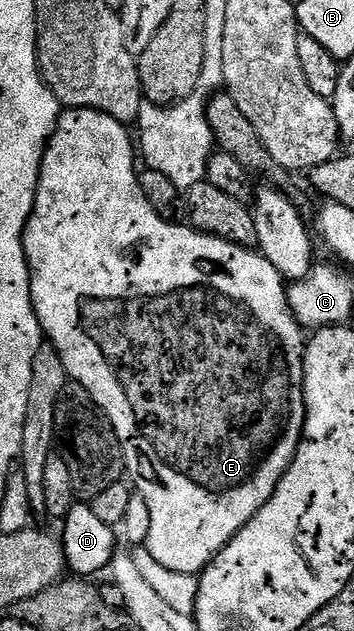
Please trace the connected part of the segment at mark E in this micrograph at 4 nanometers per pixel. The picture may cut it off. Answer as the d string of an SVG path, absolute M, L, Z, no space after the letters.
M73 107L64 110L62 114L60 114L59 126L56 127L55 132L51 134L51 139L47 143L47 148L41 161L41 173L39 174L39 184L37 185L37 197L33 205L33 213L27 219L27 227L23 230L25 255L27 257L27 264L31 270L31 300L33 301L33 309L39 318L39 327L43 331L46 342L57 349L57 353L65 365L68 376L70 376L74 382L83 386L89 393L89 397L93 400L95 406L98 407L105 418L111 422L111 427L117 433L119 443L121 444L123 470L126 478L129 480L130 486L143 498L145 505L149 505L149 537L145 544L146 551L153 557L153 561L157 561L157 565L165 565L165 569L173 569L173 573L189 573L190 575L198 576L215 560L217 553L221 553L221 549L226 543L266 505L269 501L269 497L273 497L273 493L277 489L281 477L285 477L285 473L297 453L299 443L304 439L303 426L305 425L305 417L307 416L307 406L305 405L305 397L303 396L305 332L303 328L300 327L298 321L293 317L293 313L287 304L288 284L285 282L283 275L277 273L277 269L273 269L273 265L267 258L259 254L258 250L250 247L242 247L241 245L230 243L224 239L218 239L215 235L206 235L205 232L196 231L195 228L190 225L167 223L153 209L153 205L149 205L149 201L145 197L145 193L139 184L139 171L137 170L137 166L135 167L135 159L137 163L137 147L133 142L132 132L130 135L127 131L130 130L128 130L121 121L117 121L113 117L109 117L107 113L101 113L97 109Z

